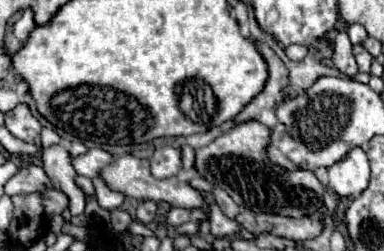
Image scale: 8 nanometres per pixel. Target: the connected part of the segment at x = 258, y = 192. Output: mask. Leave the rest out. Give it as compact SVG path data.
M246 121L234 127L232 131L216 137L210 145L196 149L196 161L194 169L210 181L214 187L224 189L230 193L230 197L244 209L250 209L254 213L274 213L274 215L286 215L286 217L314 217L324 213L324 189L316 175L312 171L288 171L278 165L274 165L268 155L266 147L270 141L270 129L258 121Z

